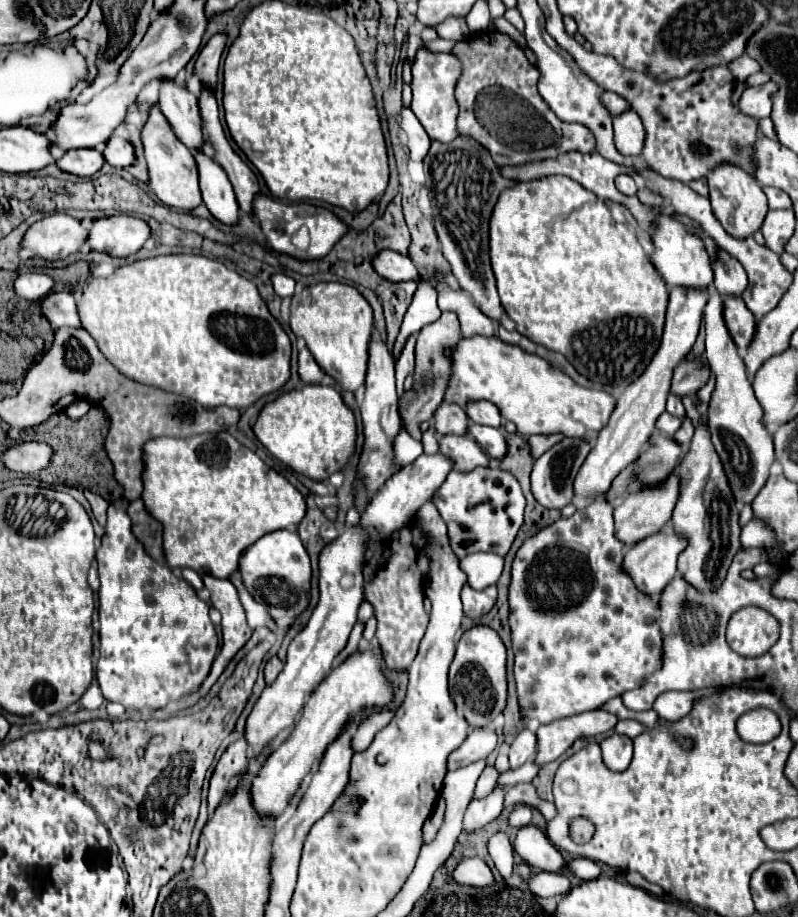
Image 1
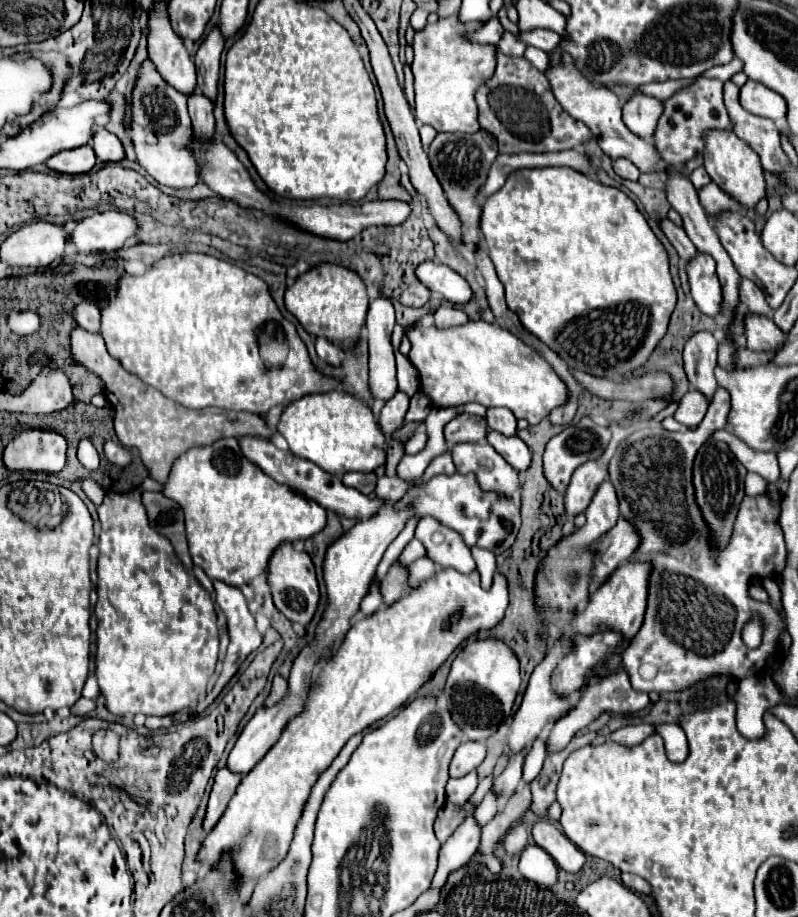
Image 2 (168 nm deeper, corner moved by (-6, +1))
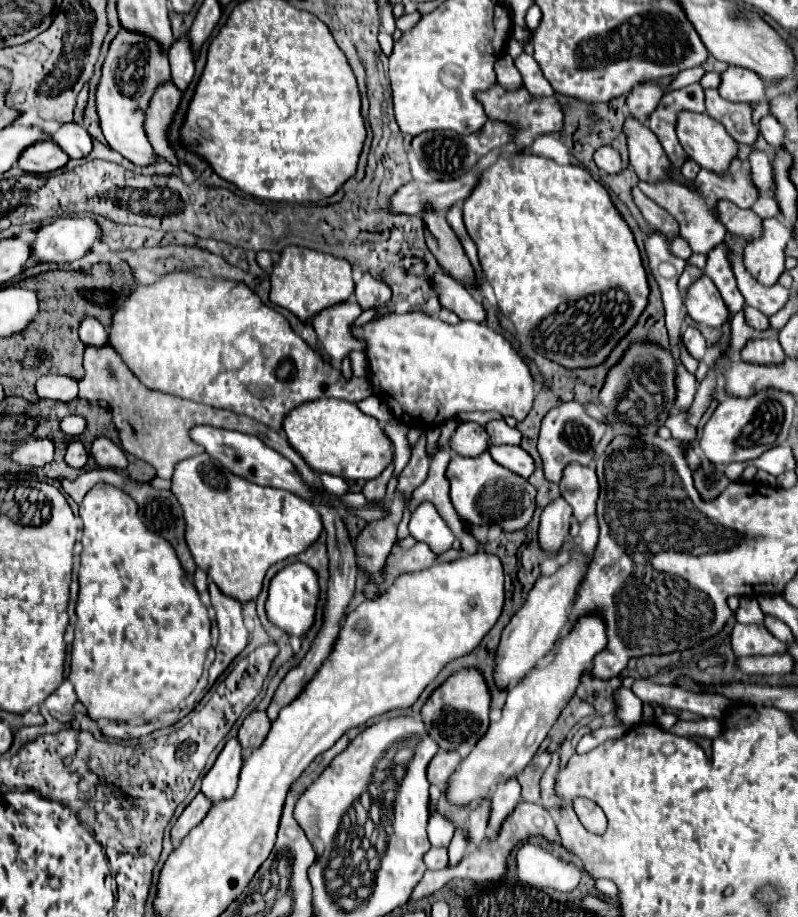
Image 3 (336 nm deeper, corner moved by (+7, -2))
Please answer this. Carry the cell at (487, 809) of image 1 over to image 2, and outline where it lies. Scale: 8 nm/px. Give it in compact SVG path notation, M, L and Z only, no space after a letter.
M468 816L454 830L454 834L442 844L440 856L438 856L438 870L436 870L432 886L436 888L444 886L450 872L468 864L478 848L478 842L480 842L480 826L474 822L472 816Z

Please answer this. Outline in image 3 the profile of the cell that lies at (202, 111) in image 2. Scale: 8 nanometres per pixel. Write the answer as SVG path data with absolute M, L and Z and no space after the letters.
M181 37L179 41L173 43L173 47L169 51L169 63L171 63L171 79L173 79L175 87L181 93L187 91L187 87L195 75L191 45L189 45L187 37Z

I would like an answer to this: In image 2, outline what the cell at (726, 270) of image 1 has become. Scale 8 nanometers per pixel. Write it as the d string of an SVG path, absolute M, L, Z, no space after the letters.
M742 280L740 284L740 302L748 308L750 314L758 314L758 316L768 316L772 312L772 308L766 302L764 292L752 282L752 280Z

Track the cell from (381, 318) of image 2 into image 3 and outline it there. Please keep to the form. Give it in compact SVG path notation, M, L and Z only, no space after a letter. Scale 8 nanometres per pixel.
M363 273L363 277L357 281L355 285L355 301L359 303L359 307L363 311L367 309L383 309L391 299L391 289L381 283L375 281L369 273Z

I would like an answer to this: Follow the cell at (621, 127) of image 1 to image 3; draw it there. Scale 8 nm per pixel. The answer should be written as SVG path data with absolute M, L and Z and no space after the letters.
M643 83L639 87L633 87L633 91L627 95L627 115L645 121L659 105L661 95L663 89L657 83Z

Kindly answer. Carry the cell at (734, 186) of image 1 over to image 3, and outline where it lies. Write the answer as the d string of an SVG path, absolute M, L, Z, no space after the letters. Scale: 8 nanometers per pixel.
M683 111L677 123L677 137L689 159L715 175L725 175L733 159L737 159L737 141L709 115Z

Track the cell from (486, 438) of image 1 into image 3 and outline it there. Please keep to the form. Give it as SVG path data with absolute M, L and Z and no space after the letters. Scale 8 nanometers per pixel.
M491 445L487 449L493 457L493 461L497 461L499 465L507 467L509 471L521 475L521 477L529 477L533 471L533 459L527 455L527 451L523 451L517 445L503 445L503 447L495 447Z

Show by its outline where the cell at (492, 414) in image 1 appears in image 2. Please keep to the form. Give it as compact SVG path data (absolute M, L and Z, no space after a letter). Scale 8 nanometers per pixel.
M492 408L486 414L486 422L490 430L496 430L504 436L516 436L516 418L508 408Z

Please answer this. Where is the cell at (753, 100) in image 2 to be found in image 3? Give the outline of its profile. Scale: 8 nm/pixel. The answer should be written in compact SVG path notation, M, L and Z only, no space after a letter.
M729 67L725 73L721 73L719 95L733 103L749 103L755 123L769 115L769 99L765 95L765 85L753 71Z

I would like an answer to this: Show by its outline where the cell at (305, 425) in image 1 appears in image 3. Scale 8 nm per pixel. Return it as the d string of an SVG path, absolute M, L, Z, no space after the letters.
M319 399L319 401L309 401L309 403L303 403L295 409L291 409L283 419L283 433L289 441L289 445L305 459L305 463L311 469L315 469L319 473L339 475L349 481L373 479L393 461L391 441L377 425L377 419L361 413L355 403L349 403L343 399Z

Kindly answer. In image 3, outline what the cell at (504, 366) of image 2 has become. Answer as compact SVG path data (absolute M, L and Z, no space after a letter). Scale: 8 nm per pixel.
M421 311L403 315L391 313L353 329L353 335L367 341L365 355L369 359L369 379L375 393L387 401L391 413L409 427L427 429L463 411L499 411L501 417L515 417L517 421L523 421L531 411L535 381L527 371L527 365L501 333L495 333L483 323L459 321L457 325L449 325Z

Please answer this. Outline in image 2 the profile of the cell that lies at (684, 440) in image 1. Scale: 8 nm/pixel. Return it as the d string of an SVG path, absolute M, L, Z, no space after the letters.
M688 390L678 404L674 418L680 418L682 424L698 426L707 412L709 401L704 394L700 394L700 390Z

